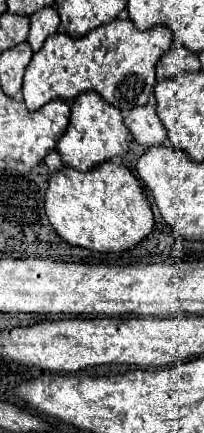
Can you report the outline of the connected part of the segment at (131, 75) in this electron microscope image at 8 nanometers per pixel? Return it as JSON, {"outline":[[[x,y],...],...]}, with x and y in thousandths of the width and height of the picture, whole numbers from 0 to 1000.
{"outline":[[[569,44],[529,58],[490,58],[392,90],[275,76],[167,122],[118,173],[108,229],[137,256],[186,256],[265,229],[363,233],[392,215],[461,210],[618,266],[647,247],[725,238],[725,219],[765,196],[765,145],[784,127],[824,118],[843,90],[833,62],[775,58],[735,72],[676,72],[637,44]]]}

